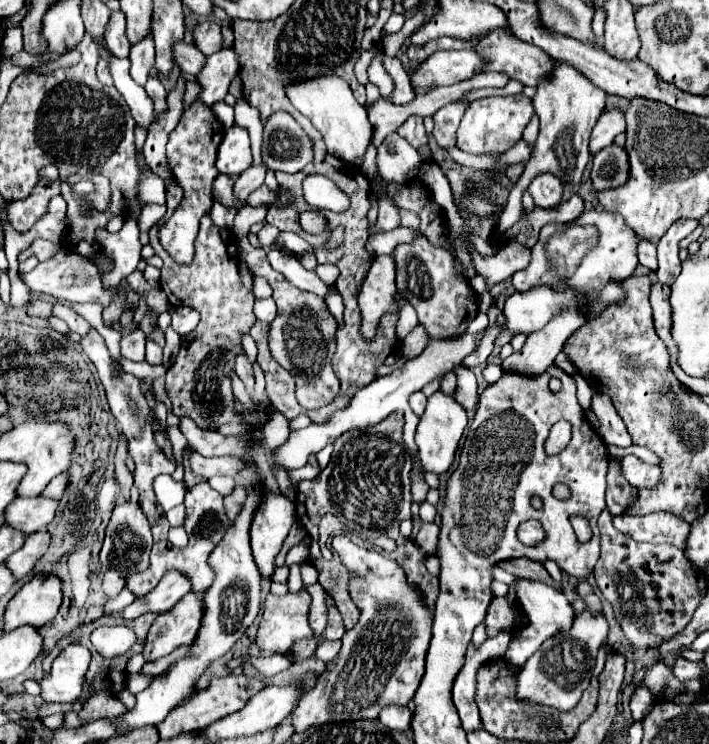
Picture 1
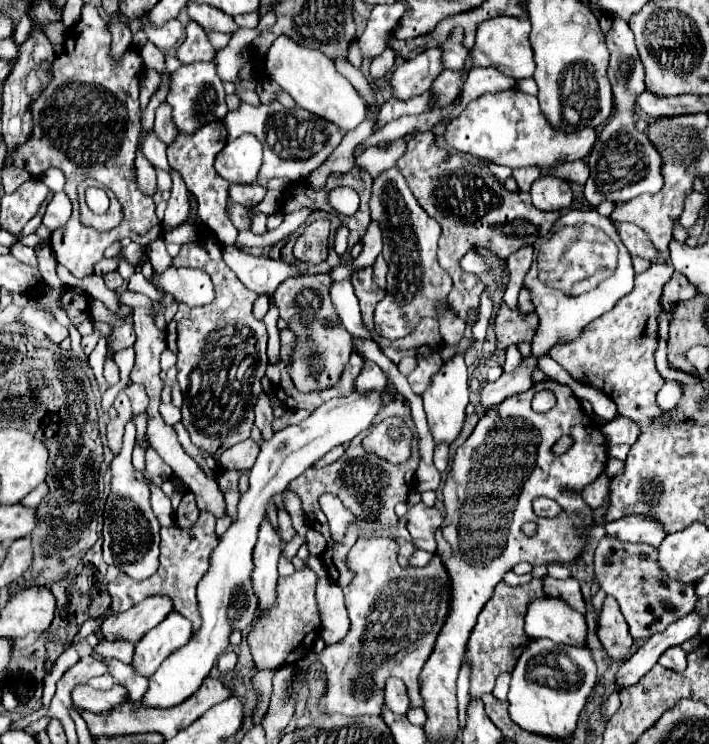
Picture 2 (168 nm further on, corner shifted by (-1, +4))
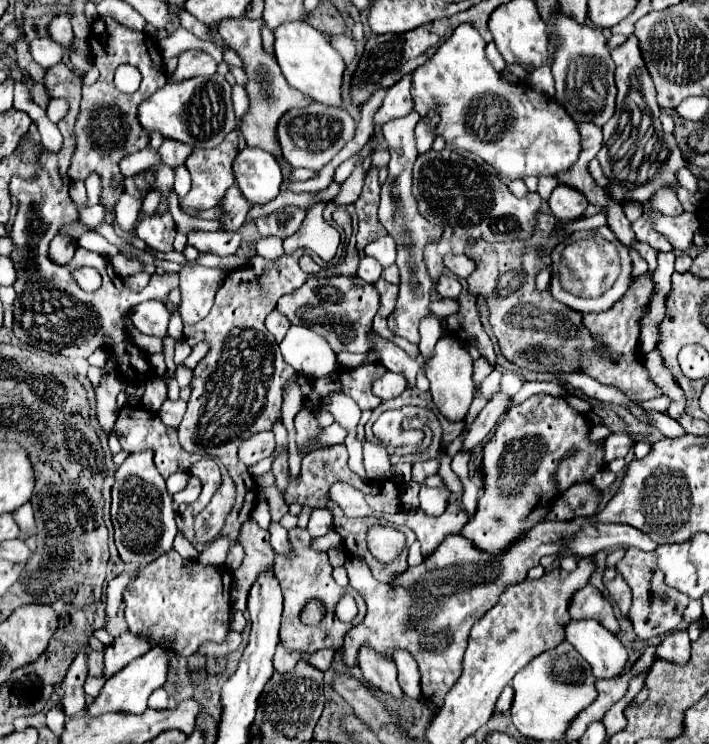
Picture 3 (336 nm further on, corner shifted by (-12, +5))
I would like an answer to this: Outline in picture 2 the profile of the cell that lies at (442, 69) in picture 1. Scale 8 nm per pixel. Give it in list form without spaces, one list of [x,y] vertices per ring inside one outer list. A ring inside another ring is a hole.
[[[429,48],[415,58],[405,60],[389,78],[391,96],[397,100],[409,100],[429,92],[433,80],[443,72],[441,50]]]

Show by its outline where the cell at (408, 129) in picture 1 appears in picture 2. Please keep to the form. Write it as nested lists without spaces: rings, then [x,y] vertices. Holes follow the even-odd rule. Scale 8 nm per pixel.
[[[419,132],[409,138],[407,152],[399,160],[399,170],[403,172],[421,208],[443,228],[437,260],[453,278],[449,304],[453,306],[453,312],[465,320],[465,324],[473,326],[479,316],[469,322],[469,310],[479,310],[483,284],[475,274],[467,274],[459,268],[461,256],[471,248],[485,248],[491,254],[497,254],[501,260],[507,260],[521,246],[533,244],[537,238],[545,236],[561,214],[537,210],[531,204],[531,194],[505,190],[503,184],[499,184],[495,176],[487,174],[473,156],[449,154],[445,148],[439,148],[431,132]]]

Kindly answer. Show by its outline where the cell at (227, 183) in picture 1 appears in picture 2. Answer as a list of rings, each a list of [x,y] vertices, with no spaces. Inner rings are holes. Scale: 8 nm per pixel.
[[[229,202],[229,210],[231,210],[231,222],[235,224],[237,230],[249,230],[251,228],[251,220],[249,220],[245,206]]]

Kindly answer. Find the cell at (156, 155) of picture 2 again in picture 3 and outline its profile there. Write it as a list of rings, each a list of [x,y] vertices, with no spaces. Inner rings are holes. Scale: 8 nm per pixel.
[[[184,165],[180,167],[174,167],[174,189],[178,193],[178,197],[184,197],[188,191],[190,191],[190,173]]]

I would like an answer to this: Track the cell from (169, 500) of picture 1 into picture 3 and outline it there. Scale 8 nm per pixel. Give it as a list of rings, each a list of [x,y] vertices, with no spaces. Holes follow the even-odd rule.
[[[174,473],[174,475],[170,475],[170,477],[166,479],[166,485],[168,485],[168,493],[170,493],[170,495],[178,493],[180,489],[184,489],[186,481],[188,481],[188,473]]]

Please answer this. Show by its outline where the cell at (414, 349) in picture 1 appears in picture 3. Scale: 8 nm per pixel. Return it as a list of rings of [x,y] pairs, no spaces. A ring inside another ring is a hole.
[[[386,371],[386,375],[372,385],[372,389],[374,389],[372,393],[384,401],[384,399],[392,399],[392,397],[400,395],[406,389],[406,385],[408,383],[406,383],[406,377],[402,373]]]

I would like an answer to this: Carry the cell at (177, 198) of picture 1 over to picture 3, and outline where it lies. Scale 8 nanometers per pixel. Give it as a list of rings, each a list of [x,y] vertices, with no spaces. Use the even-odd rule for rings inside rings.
[[[298,249],[292,255],[284,253],[278,261],[266,261],[264,257],[256,254],[248,261],[246,267],[238,267],[238,269],[228,273],[228,277],[224,279],[224,283],[220,287],[216,305],[200,323],[184,325],[186,343],[194,345],[194,343],[204,341],[210,345],[210,349],[208,349],[206,357],[196,365],[194,375],[192,375],[192,383],[190,383],[192,395],[188,399],[188,409],[186,409],[184,419],[180,423],[180,429],[178,429],[180,431],[180,443],[190,453],[206,451],[208,455],[218,457],[224,463],[224,467],[228,469],[228,473],[236,485],[236,503],[226,517],[222,533],[230,535],[234,541],[238,539],[240,525],[250,517],[250,511],[256,505],[256,483],[254,483],[252,475],[248,473],[248,467],[244,463],[240,463],[236,451],[244,439],[248,439],[254,433],[268,431],[272,427],[272,423],[280,417],[282,387],[286,385],[286,381],[296,379],[294,377],[296,371],[290,365],[286,365],[276,339],[272,339],[270,331],[264,327],[264,317],[274,309],[276,301],[282,295],[296,291],[306,281],[306,273],[298,267],[300,255],[302,255],[302,249]]]

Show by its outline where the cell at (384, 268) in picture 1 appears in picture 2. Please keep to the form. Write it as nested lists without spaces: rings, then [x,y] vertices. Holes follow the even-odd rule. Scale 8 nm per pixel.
[[[379,256],[373,264],[373,280],[379,284],[379,286],[385,286],[385,276],[387,276],[387,264],[383,260],[383,256]]]

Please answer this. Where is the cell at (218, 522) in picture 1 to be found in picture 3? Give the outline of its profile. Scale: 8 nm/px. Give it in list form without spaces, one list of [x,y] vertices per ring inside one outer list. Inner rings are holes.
[[[174,549],[160,555],[156,561],[138,571],[138,577],[124,589],[126,595],[126,621],[134,633],[146,633],[152,641],[174,641],[178,655],[194,655],[204,643],[222,643],[230,631],[230,587],[232,571],[218,565],[202,565],[200,561],[188,561]]]

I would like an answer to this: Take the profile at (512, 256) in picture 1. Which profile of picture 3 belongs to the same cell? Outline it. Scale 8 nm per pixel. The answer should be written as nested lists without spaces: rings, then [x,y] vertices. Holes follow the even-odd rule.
[[[446,255],[444,257],[444,265],[452,273],[456,273],[458,277],[468,277],[476,269],[474,261],[470,257],[466,257],[466,255]]]

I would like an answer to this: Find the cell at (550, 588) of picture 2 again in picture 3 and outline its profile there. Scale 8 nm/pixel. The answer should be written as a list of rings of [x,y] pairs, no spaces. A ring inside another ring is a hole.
[[[590,583],[574,593],[574,597],[570,599],[570,605],[568,605],[568,613],[572,619],[596,619],[608,631],[612,631],[612,633],[618,631],[618,621],[614,617],[612,605]]]

